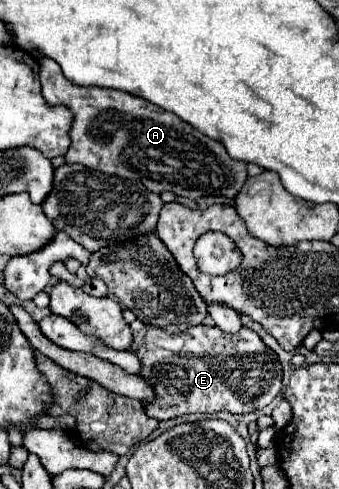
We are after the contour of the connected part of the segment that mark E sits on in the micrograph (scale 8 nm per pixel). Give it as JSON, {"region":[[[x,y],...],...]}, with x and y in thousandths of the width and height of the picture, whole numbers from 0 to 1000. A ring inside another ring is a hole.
{"region":[[[605,663],[563,667],[534,683],[499,683],[445,667],[434,671],[428,703],[404,712],[398,724],[422,740],[416,765],[457,789],[457,847],[440,851],[463,859],[499,859],[563,843],[634,847],[646,838],[735,847],[758,834],[782,834],[829,798],[835,757],[817,724],[729,667],[711,667],[693,683]]]}

